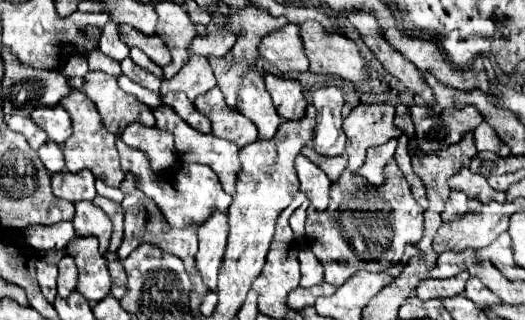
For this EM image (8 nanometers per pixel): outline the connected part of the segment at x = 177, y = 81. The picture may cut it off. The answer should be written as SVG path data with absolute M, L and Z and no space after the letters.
M191 55L187 65L183 65L183 69L173 79L165 79L161 83L161 95L167 95L171 91L183 91L191 101L195 101L199 95L211 91L215 85L217 83L211 65L207 63L207 57Z

